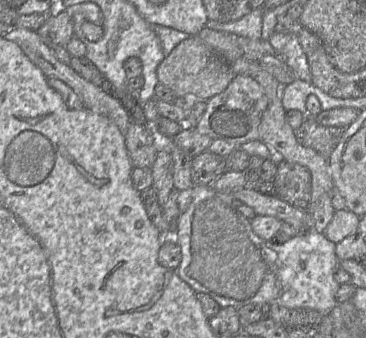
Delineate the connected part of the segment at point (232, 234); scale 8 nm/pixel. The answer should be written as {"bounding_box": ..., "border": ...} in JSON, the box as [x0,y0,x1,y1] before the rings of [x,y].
{"bounding_box":[175,185,340,315],"border":[[[193,185],[178,193],[179,217],[175,232],[175,241],[181,248],[181,262],[176,270],[178,276],[196,293],[209,295],[221,308],[277,303],[290,310],[307,308],[322,315],[331,312],[337,305],[335,296],[340,287],[334,279],[339,262],[336,244],[315,230],[303,231],[284,243],[264,240],[252,230],[251,220],[215,198],[216,192],[212,185]]]}

